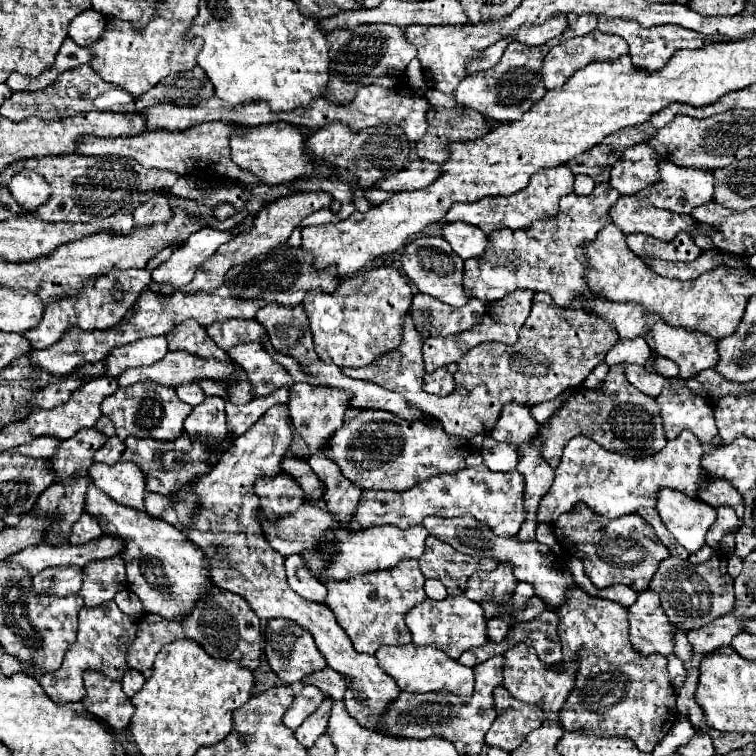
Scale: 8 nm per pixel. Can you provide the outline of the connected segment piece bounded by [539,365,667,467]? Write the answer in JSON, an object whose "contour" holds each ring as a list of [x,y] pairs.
{"contour":[[[613,365],[601,385],[601,389],[581,389],[577,391],[543,427],[543,455],[551,467],[557,467],[563,455],[563,447],[569,439],[577,435],[591,437],[607,451],[617,451],[629,457],[651,457],[659,453],[667,445],[663,419],[659,413],[659,405],[655,399],[647,397],[629,381],[621,371],[621,365]]]}

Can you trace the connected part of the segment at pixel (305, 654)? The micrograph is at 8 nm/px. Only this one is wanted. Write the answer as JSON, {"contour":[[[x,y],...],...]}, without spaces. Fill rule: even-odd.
{"contour":[[[271,619],[269,621],[269,625],[265,629],[265,655],[267,655],[271,669],[285,683],[297,683],[305,675],[327,667],[317,645],[313,643],[313,635],[289,619]]]}

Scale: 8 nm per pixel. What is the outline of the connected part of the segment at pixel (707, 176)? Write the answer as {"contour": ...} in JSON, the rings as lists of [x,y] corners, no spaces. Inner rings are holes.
{"contour":[[[661,161],[661,185],[649,185],[649,189],[643,189],[641,193],[637,193],[637,197],[645,197],[645,201],[661,209],[689,215],[695,207],[713,201],[713,189],[715,189],[713,171],[695,167],[677,167],[669,161]]]}

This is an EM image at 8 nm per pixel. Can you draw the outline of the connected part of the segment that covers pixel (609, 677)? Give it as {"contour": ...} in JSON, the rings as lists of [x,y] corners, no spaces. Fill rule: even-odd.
{"contour":[[[579,587],[569,589],[565,601],[553,609],[559,615],[559,639],[561,640],[563,661],[579,662],[575,687],[569,693],[565,707],[561,709],[561,725],[565,731],[585,731],[597,737],[625,737],[635,743],[639,751],[651,753],[655,745],[669,733],[677,719],[675,711],[675,691],[667,675],[667,659],[659,653],[651,657],[641,655],[633,649],[629,640],[627,609],[619,603],[589,597]]]}

